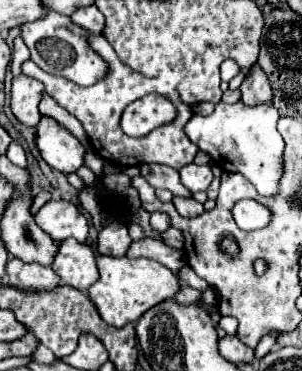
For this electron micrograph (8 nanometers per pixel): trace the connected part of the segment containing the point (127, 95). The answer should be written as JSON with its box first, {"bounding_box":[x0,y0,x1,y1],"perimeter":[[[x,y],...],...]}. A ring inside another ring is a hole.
{"bounding_box":[23,36,199,170],"perimeter":[[[89,36],[89,42],[91,46],[97,50],[97,52],[103,52],[103,58],[109,62],[111,66],[111,72],[107,74],[105,80],[97,82],[95,86],[89,86],[89,88],[81,88],[77,86],[75,82],[67,80],[67,78],[59,78],[59,76],[51,76],[47,72],[43,72],[35,62],[27,60],[23,64],[23,74],[25,76],[31,76],[39,82],[43,82],[45,86],[45,92],[59,104],[63,106],[69,114],[73,114],[85,128],[87,136],[91,138],[93,142],[93,148],[97,150],[97,154],[113,164],[121,164],[123,168],[125,166],[139,166],[143,162],[155,162],[155,164],[165,164],[165,166],[171,166],[175,170],[181,170],[185,164],[191,164],[195,154],[199,152],[199,148],[185,136],[183,132],[183,126],[187,124],[187,120],[191,118],[193,110],[181,102],[179,94],[163,80],[157,80],[157,78],[147,78],[139,72],[131,72],[131,68],[127,68],[127,64],[123,64],[115,50],[111,48],[111,44],[107,44],[107,40],[103,36]],[[153,92],[159,92],[161,96],[165,96],[167,100],[171,100],[171,104],[175,104],[177,108],[177,118],[171,122],[171,124],[163,124],[163,128],[157,128],[155,132],[149,132],[147,136],[143,138],[131,138],[127,134],[123,134],[123,130],[119,128],[119,118],[121,118],[121,112],[125,110],[127,104],[131,104],[131,100],[137,100],[141,96],[147,96],[147,94],[153,94]]]}

